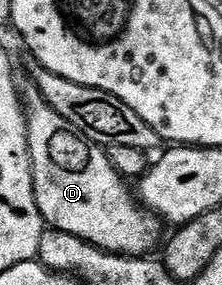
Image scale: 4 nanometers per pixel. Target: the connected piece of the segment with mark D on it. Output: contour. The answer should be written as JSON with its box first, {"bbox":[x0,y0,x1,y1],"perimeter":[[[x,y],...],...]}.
{"bbox":[21,85,160,257],"perimeter":[[[34,85],[21,91],[27,112],[27,144],[37,209],[48,228],[81,237],[113,255],[147,257],[159,243],[160,220],[152,215],[129,188],[128,180],[113,169],[106,150],[79,134],[54,111]]]}

